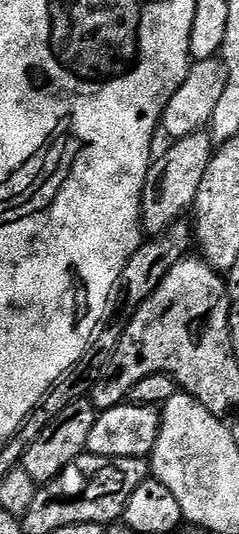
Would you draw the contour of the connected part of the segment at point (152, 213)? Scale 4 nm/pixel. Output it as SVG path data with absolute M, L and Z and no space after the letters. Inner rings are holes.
M197 131L190 137L177 139L166 153L160 154L148 168L140 204L140 221L149 236L159 237L181 222L193 208L198 188L214 154L214 144L209 132Z

